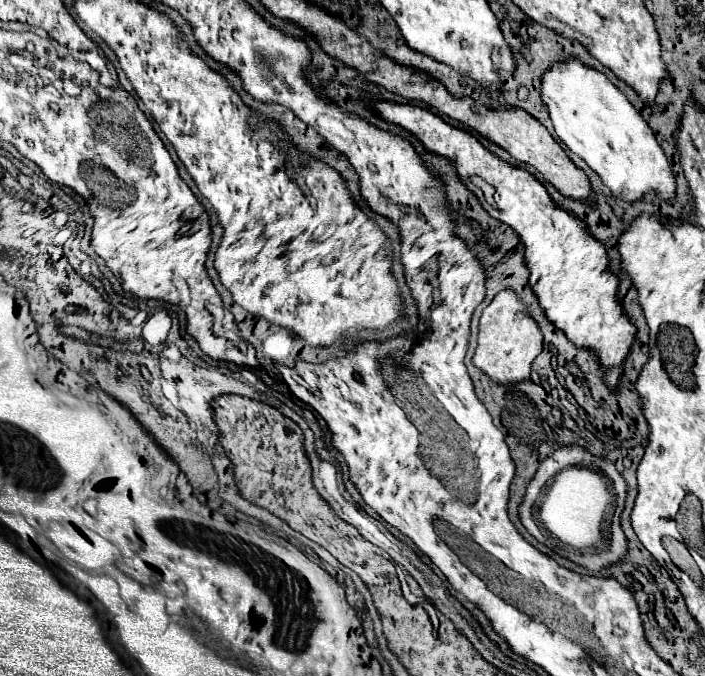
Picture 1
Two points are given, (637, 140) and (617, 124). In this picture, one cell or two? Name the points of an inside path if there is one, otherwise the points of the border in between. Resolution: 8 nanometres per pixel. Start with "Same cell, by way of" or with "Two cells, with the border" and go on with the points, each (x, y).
Same cell, by way of (637, 136)

